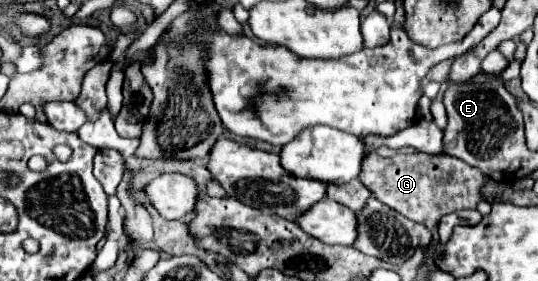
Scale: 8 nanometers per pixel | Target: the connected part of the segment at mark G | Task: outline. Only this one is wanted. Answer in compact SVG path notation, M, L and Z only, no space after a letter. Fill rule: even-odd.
M372 151L364 155L362 171L358 177L378 201L430 229L436 227L442 215L448 215L458 209L476 209L476 203L482 201L480 187L486 181L486 177L478 169L472 169L464 161L444 153L442 155L398 153L390 159L384 159Z

